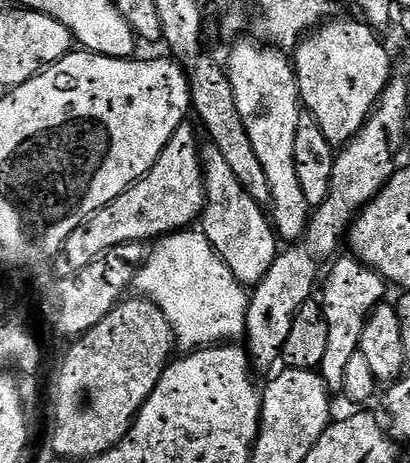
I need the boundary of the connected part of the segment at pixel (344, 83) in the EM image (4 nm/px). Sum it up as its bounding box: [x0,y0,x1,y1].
[294,19,394,145]

